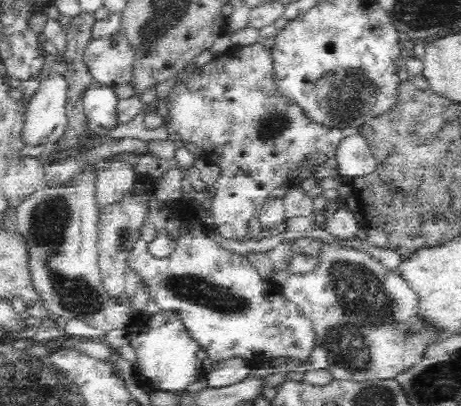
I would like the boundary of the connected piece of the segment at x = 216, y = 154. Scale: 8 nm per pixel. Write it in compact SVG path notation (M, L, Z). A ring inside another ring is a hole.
M260 43L251 46L233 48L226 54L215 57L202 65L193 74L187 76L168 94L173 102L173 120L168 128L171 140L193 142L202 150L202 157L210 164L220 168L220 176L214 184L216 192L212 194L210 212L215 224L212 231L224 240L238 240L248 234L248 222L257 218L262 203L270 196L270 192L286 184L287 176L307 154L324 152L328 160L316 172L319 179L336 180L338 186L351 186L351 178L340 173L336 160L336 152L340 142L344 140L342 127L334 128L315 124L290 103L280 99L271 88L270 50Z

